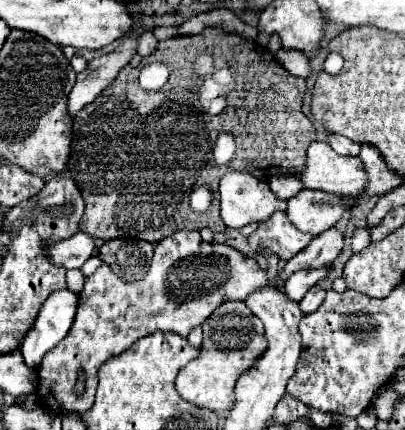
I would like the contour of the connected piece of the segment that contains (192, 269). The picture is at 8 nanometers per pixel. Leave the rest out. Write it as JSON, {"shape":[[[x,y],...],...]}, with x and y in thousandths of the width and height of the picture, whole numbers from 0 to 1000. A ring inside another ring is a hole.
{"shape":[[[835,530],[805,535],[760,567],[760,581],[711,605],[701,633],[681,642],[677,660],[657,647],[657,633],[632,614],[627,600],[593,591],[573,572],[509,567],[489,540],[435,540],[405,553],[405,563],[390,563],[380,577],[375,619],[346,656],[301,656],[262,614],[252,614],[227,642],[207,651],[193,726],[168,781],[148,791],[128,814],[119,814],[99,851],[89,856],[94,940],[104,944],[109,930],[114,949],[138,963],[207,963],[232,940],[242,856],[267,833],[301,823],[336,791],[385,767],[464,781],[464,772],[479,758],[499,753],[548,702],[602,698],[622,674],[637,674],[642,665],[691,670],[711,651],[711,637],[721,628],[790,623],[800,614],[815,614],[825,600],[835,600],[844,577],[849,540]],[[198,860],[212,874],[212,912],[202,926],[188,926],[178,902]]]}

